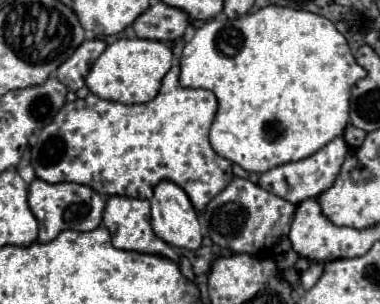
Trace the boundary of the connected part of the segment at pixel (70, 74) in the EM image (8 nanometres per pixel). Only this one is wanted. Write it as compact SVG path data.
M85 40L75 52L73 56L69 56L57 70L57 78L69 88L69 90L79 90L85 86L85 76L93 64L93 60L97 60L97 56L101 56L101 52L105 50L105 42L103 40Z

